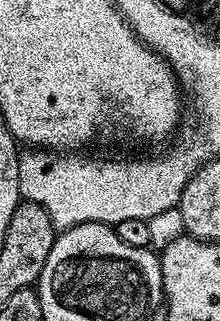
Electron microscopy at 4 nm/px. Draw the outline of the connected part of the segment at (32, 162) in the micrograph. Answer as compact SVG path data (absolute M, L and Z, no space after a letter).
M28 149L18 161L18 185L21 200L42 205L50 213L50 221L57 229L82 225L83 223L106 223L143 219L156 221L167 211L175 212L190 177L200 166L202 159L192 151L172 151L161 159L132 159L123 163L120 159L83 159L80 153L57 153L43 149Z

